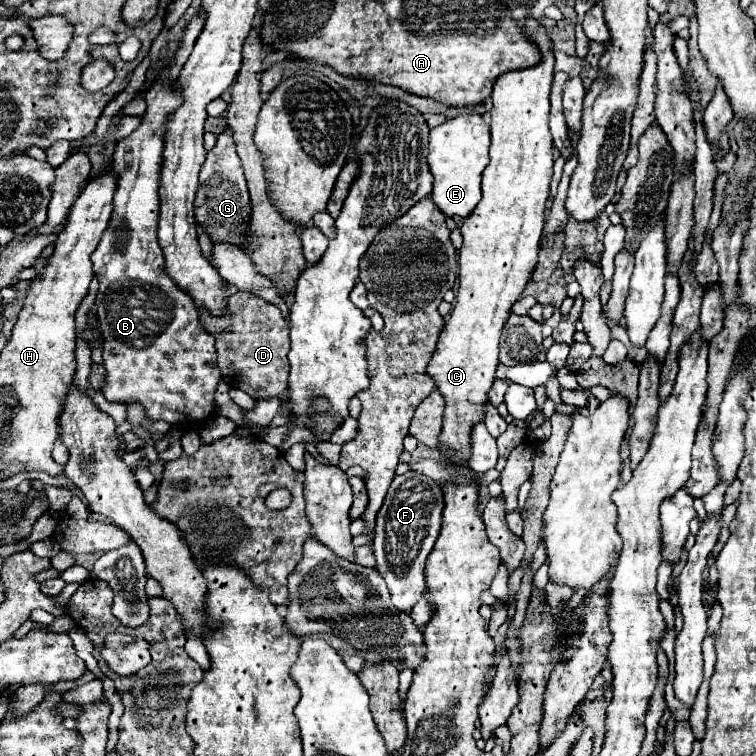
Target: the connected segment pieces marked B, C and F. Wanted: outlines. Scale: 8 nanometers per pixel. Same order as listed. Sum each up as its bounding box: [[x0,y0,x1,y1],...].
[[91,83,221,425],[427,19,555,467],[373,471,443,613]]

